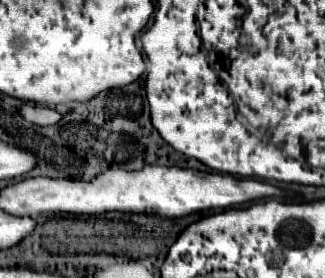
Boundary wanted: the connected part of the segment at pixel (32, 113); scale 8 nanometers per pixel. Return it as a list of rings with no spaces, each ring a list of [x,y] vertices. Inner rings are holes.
[[[19,105],[17,113],[35,125],[51,125],[61,119],[61,115],[55,109],[41,107],[41,105]]]

